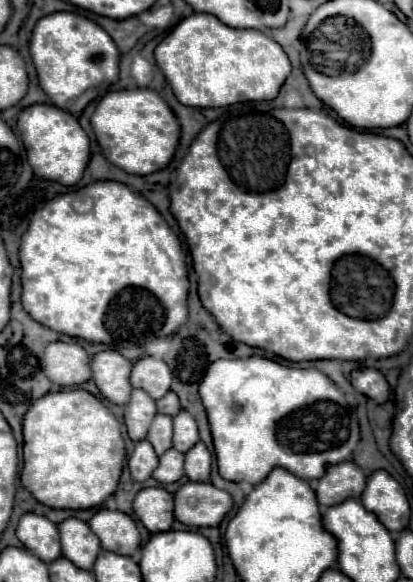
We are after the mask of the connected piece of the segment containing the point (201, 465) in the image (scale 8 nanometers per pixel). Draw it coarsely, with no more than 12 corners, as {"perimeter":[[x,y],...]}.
{"perimeter":[[200,441],[186,453],[186,475],[210,481],[212,455]]}

